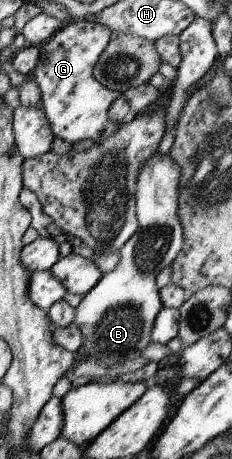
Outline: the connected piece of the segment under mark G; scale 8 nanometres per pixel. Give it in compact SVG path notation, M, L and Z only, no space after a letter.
M77 19L63 25L51 39L38 46L40 62L33 68L29 78L38 85L40 108L54 137L72 144L78 140L99 141L114 134L118 124L108 120L106 112L110 103L118 96L123 96L128 102L129 116L145 113L148 107L161 103L162 90L149 83L119 93L108 90L94 80L91 75L94 63L109 40L108 28L100 23Z

